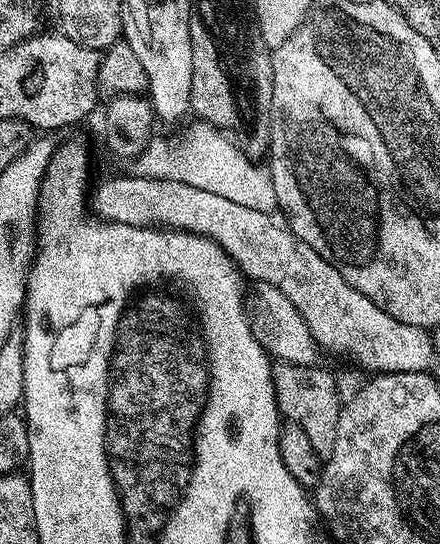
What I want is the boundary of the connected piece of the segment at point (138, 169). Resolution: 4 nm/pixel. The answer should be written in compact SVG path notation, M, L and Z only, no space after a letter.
M192 121L185 129L180 144L153 137L144 152L131 160L130 171L133 175L147 179L182 181L186 185L194 185L194 189L206 189L206 193L215 193L218 197L235 201L237 205L246 205L246 209L269 213L277 210L272 173L267 166L249 157L217 127L203 121Z

